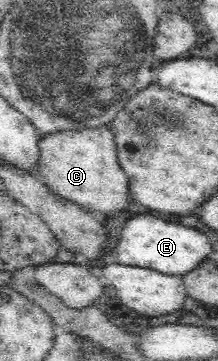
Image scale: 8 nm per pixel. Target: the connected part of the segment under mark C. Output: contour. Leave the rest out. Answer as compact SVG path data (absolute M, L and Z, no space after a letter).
M107 125L40 133L38 148L37 175L56 195L76 202L84 210L100 211L110 217L128 210L128 176L118 164L114 134Z

